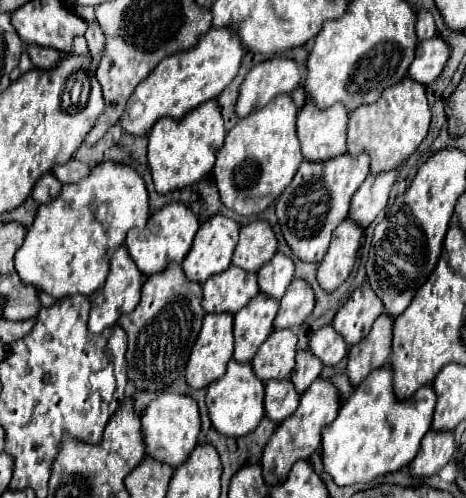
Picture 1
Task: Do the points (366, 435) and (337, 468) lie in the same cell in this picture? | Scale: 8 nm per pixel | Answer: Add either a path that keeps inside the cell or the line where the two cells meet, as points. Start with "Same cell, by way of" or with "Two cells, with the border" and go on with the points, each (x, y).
Same cell, by way of (350, 449)

